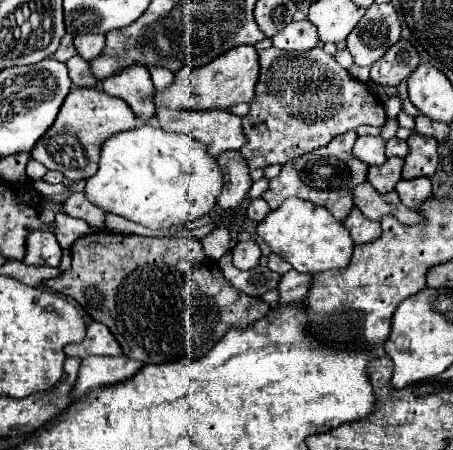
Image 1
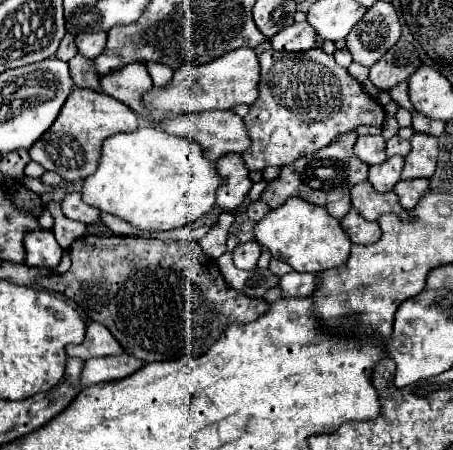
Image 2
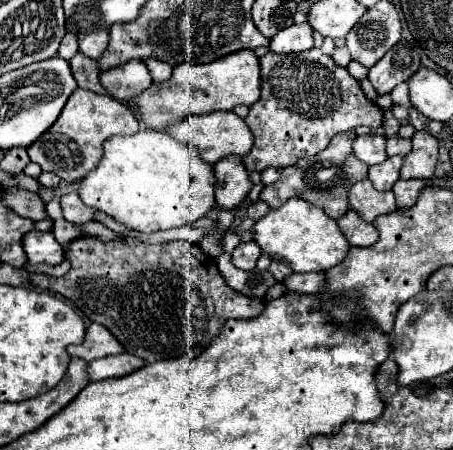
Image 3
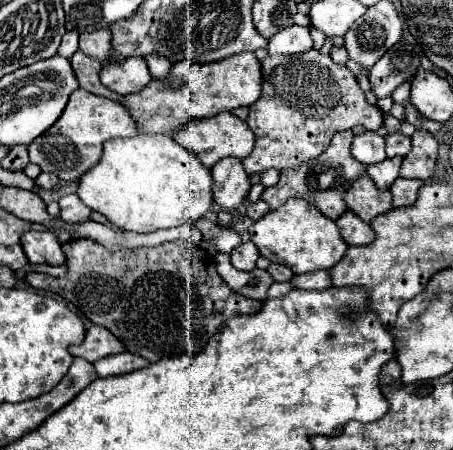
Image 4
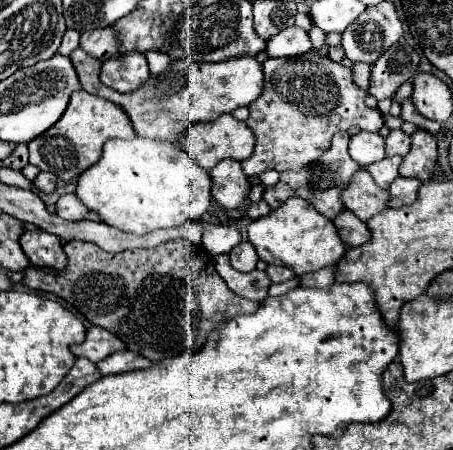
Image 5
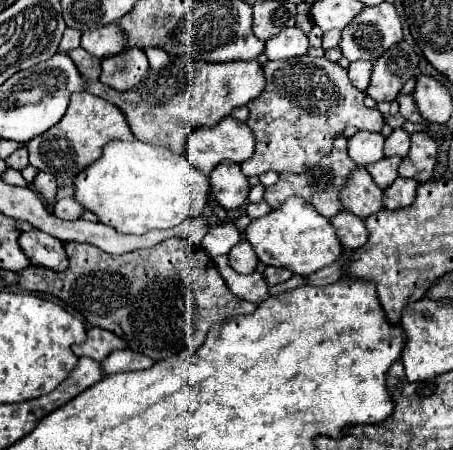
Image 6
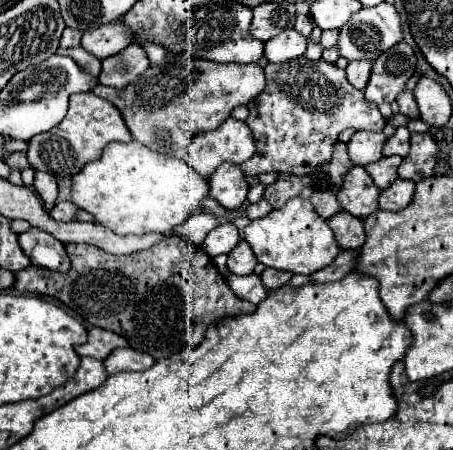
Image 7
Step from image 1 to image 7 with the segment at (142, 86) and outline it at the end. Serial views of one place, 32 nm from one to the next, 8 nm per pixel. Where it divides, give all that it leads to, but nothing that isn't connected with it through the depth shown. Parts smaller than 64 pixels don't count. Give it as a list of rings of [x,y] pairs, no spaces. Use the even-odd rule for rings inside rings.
[[[130,44],[122,52],[102,60],[102,72],[98,76],[100,84],[124,88],[126,84],[134,82],[146,68],[150,66],[150,60],[140,44]]]

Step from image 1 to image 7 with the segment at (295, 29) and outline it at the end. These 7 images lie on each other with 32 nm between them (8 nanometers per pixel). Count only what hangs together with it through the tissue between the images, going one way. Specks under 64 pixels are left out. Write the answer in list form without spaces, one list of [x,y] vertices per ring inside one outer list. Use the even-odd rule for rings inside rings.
[[[286,30],[264,44],[264,56],[270,62],[286,62],[300,58],[306,52],[306,38],[296,30]]]

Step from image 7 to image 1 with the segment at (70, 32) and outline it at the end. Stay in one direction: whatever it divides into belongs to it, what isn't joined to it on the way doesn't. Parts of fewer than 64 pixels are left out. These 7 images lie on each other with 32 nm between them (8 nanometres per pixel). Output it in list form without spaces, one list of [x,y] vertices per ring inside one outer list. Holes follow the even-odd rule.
[[[66,34],[66,36],[62,38],[60,48],[58,48],[58,50],[56,50],[56,54],[54,54],[54,58],[56,58],[56,60],[60,60],[60,62],[68,62],[68,60],[76,54],[76,48],[74,48],[72,40],[74,40],[74,36],[72,36],[72,34]]]

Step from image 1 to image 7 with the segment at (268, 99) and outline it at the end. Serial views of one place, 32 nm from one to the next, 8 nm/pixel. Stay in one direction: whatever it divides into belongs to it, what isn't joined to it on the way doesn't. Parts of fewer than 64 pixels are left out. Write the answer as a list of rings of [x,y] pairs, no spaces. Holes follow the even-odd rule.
[[[300,56],[286,64],[268,64],[266,88],[250,100],[248,128],[256,140],[256,154],[242,164],[246,176],[258,176],[264,172],[286,172],[306,176],[320,164],[328,162],[334,152],[336,136],[346,130],[382,132],[384,118],[378,108],[370,108],[362,96],[362,90],[354,88],[346,72],[326,60],[308,60]]]

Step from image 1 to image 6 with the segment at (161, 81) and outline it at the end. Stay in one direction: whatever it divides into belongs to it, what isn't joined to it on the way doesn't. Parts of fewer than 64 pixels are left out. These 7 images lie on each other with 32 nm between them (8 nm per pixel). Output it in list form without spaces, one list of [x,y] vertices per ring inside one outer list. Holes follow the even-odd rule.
[[[146,48],[146,56],[148,56],[148,62],[150,62],[150,68],[154,68],[154,70],[164,68],[166,62],[170,60],[168,54],[162,48]]]

